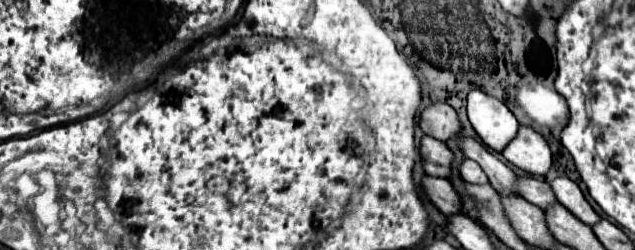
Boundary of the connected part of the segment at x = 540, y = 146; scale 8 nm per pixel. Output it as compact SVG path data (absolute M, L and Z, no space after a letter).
M521 126L519 134L509 146L503 150L507 162L515 168L531 174L531 176L545 176L551 168L551 150L541 134L535 130Z

